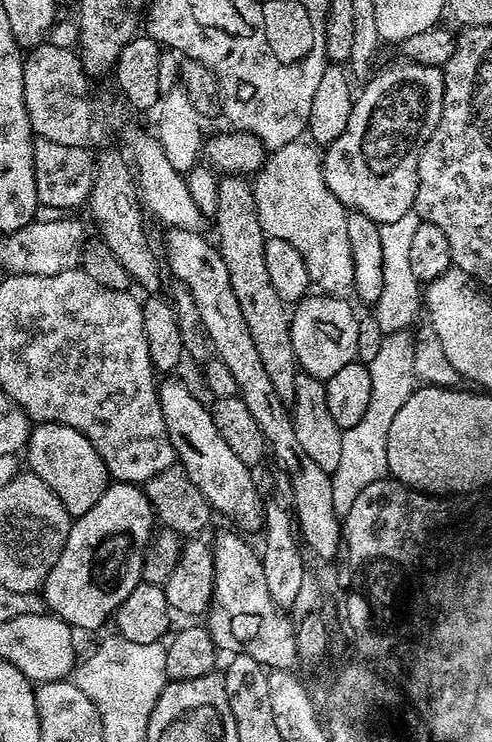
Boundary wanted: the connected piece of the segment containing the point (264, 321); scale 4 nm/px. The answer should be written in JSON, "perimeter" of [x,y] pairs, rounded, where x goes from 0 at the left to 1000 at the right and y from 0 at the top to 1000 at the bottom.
{"perimeter":[[[455,235],[445,239],[439,248],[439,301],[437,327],[447,337],[451,353],[459,353],[459,369],[467,369],[467,385],[476,385],[476,402],[484,402],[484,414],[492,418],[492,429],[498,430],[498,443],[508,450],[512,464],[520,468],[524,482],[533,493],[557,518],[557,526],[565,536],[575,542],[589,542],[600,536],[600,509],[606,503],[602,489],[602,473],[593,465],[593,445],[589,441],[589,420],[579,404],[569,400],[565,391],[549,380],[549,372],[541,369],[541,353],[537,348],[537,325],[541,322],[533,305],[524,299],[524,283],[516,272],[510,247],[486,236]]]}

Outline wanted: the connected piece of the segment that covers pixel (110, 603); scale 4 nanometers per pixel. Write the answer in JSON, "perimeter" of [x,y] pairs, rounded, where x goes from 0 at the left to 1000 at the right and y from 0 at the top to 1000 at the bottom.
{"perimeter":[[[250,650],[222,651],[207,671],[199,671],[199,677],[191,677],[191,682],[175,687],[175,693],[148,699],[118,757],[106,764],[85,788],[85,805],[96,823],[120,830],[154,849],[203,846],[217,836],[222,840],[240,815],[289,784],[285,770],[293,756],[293,741],[313,717],[309,706],[313,708],[309,679],[287,656]]]}

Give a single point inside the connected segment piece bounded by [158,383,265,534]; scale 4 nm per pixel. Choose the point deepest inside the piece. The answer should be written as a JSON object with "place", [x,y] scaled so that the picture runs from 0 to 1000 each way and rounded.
{"place":[459,650]}

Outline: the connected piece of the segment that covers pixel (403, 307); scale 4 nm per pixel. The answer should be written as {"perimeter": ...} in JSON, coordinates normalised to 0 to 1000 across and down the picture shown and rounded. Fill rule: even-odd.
{"perimeter":[[[848,286],[817,288],[801,299],[772,303],[776,323],[776,396],[760,411],[760,425],[768,439],[783,450],[835,443],[858,420],[858,383],[833,361],[831,333],[839,314],[848,311],[856,295]],[[850,425],[850,426],[846,426]]]}

